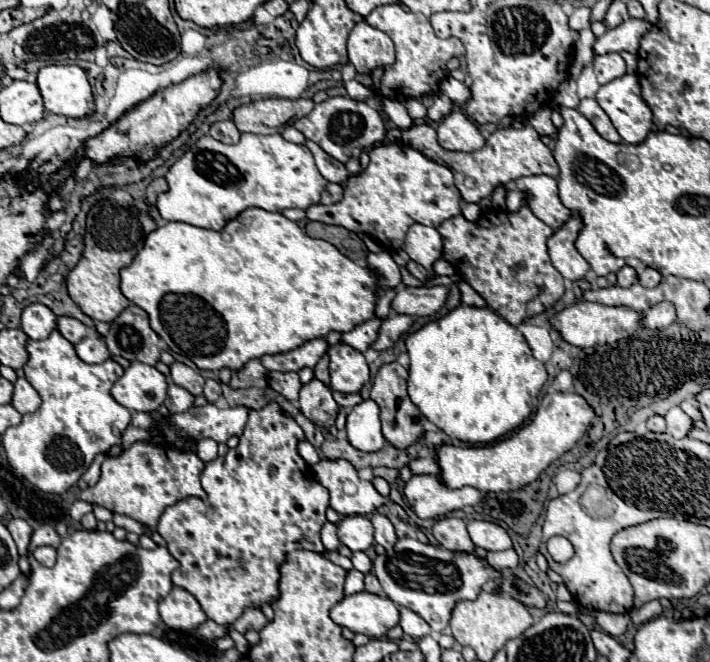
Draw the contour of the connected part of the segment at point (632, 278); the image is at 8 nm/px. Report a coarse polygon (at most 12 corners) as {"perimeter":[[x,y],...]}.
{"perimeter":[[622,267],[616,273],[620,287],[638,283],[632,267]]}

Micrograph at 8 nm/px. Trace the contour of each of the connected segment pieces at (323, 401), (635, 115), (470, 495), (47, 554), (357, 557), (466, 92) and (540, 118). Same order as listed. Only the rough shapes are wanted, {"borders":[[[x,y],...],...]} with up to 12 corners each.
{"borders":[[[312,379],[300,389],[300,409],[330,429],[340,405],[330,385]],[[634,75],[602,85],[596,101],[626,143],[652,131]],[[412,475],[404,487],[420,519],[436,519],[482,497],[444,489],[436,475]],[[38,547],[32,555],[44,567],[56,563],[54,547]],[[354,552],[353,568],[364,574],[372,569],[372,561],[364,552]],[[452,75],[440,83],[440,91],[454,103],[470,99],[470,89]],[[549,106],[540,107],[528,123],[540,133],[556,139]]]}

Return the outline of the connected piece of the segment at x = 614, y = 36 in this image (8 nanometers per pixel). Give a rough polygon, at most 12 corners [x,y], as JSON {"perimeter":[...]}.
{"perimeter":[[630,17],[608,29],[594,53],[636,53],[642,35],[652,29],[646,19]]}

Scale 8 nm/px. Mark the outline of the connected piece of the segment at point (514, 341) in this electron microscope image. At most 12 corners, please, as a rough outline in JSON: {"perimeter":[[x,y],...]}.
{"perimeter":[[490,307],[406,337],[408,395],[448,437],[496,441],[548,379]]}

